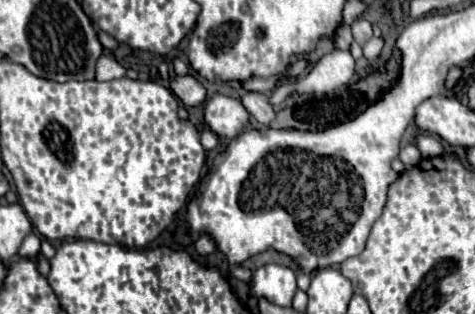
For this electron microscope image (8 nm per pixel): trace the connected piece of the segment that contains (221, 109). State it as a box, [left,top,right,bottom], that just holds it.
[203,93,249,137]

